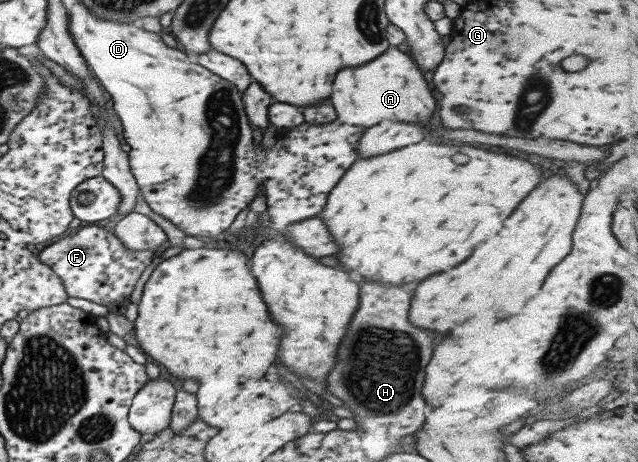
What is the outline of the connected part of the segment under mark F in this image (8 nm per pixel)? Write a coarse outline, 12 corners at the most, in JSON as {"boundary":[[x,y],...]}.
{"boundary":[[99,223],[37,258],[69,297],[122,308],[150,265]]}

